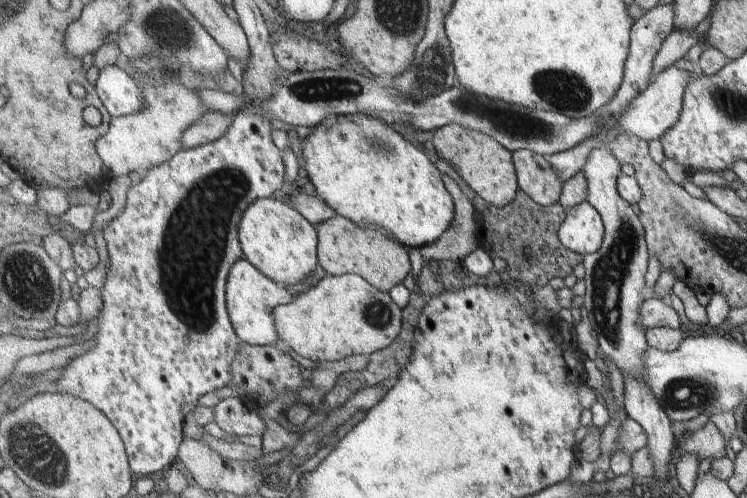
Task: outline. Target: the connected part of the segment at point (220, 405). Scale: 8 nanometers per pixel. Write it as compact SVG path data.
M229 396L219 400L213 406L213 421L231 435L261 435L265 432L263 419L241 397Z

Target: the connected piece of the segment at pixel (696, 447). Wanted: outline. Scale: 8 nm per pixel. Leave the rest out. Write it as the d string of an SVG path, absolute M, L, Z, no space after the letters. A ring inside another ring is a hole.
M708 421L701 431L688 434L681 440L681 453L695 453L703 458L720 459L727 454L727 446L725 446L725 438L721 436L719 428Z

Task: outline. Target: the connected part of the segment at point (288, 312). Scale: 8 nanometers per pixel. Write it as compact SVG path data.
M346 273L345 276L325 276L308 292L301 293L293 303L277 307L274 311L276 325L285 348L293 350L301 357L312 361L341 360L351 354L370 356L387 348L400 335L404 326L404 311L396 303L391 293L373 286L365 277Z

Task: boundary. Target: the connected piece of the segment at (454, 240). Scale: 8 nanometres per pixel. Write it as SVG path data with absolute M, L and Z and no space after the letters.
M442 173L445 186L452 193L456 204L456 213L452 225L441 235L441 240L435 244L437 246L436 260L449 258L453 262L462 264L463 259L473 252L477 245L473 244L473 237L477 228L475 221L475 206L473 202L465 196L461 186L449 176Z

